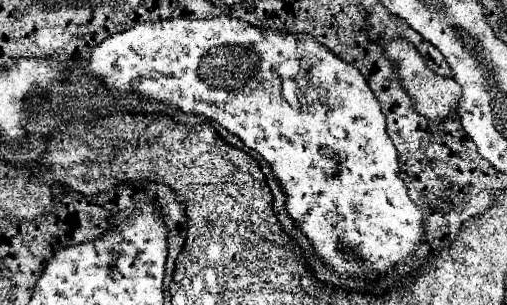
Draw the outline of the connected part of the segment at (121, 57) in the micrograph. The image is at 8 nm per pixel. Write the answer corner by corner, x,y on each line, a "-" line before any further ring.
210,17
210,19
170,19
170,21
156,21
156,23
136,23
128,31
110,35
106,41
102,41
98,47
92,49
90,55
90,77
100,77
106,87
114,93
126,93
136,91
146,97
154,97
156,101
172,103
180,107
182,111
198,113
204,117
210,117
218,121
222,127
226,127
230,133
240,137
246,147
258,151
270,165
278,181
282,183
288,199
286,209
288,215
296,221
296,225
306,233
306,237
312,241
316,255
334,271
340,275
354,275
354,277
374,277
384,275
394,265
410,259
414,255
414,247
420,241
424,227
422,227
422,209
408,197
406,185
398,177
398,153
386,133
386,119
380,111
378,99
370,91
366,79
354,65
348,61
342,61
336,53
326,49
322,43
314,41
314,37
308,37
308,33
282,33
278,29
258,29
246,21
238,21
234,17

